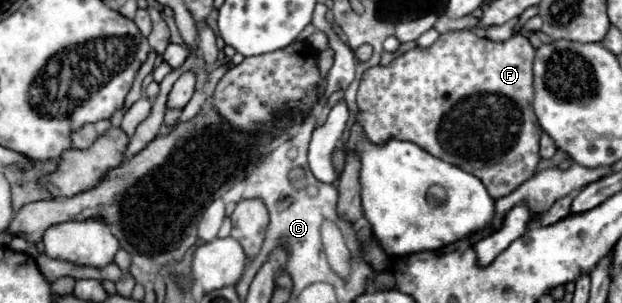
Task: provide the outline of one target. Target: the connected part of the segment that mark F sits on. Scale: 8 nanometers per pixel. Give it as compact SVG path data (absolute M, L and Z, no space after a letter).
M470 29L446 31L426 49L416 45L390 65L370 67L360 81L356 119L370 141L384 143L392 137L412 141L430 155L476 175L486 185L490 197L500 199L532 177L540 161L538 141L542 129L536 125L536 115L530 107L534 95L532 61L534 47L524 35L512 35L508 41L496 43L478 37Z

